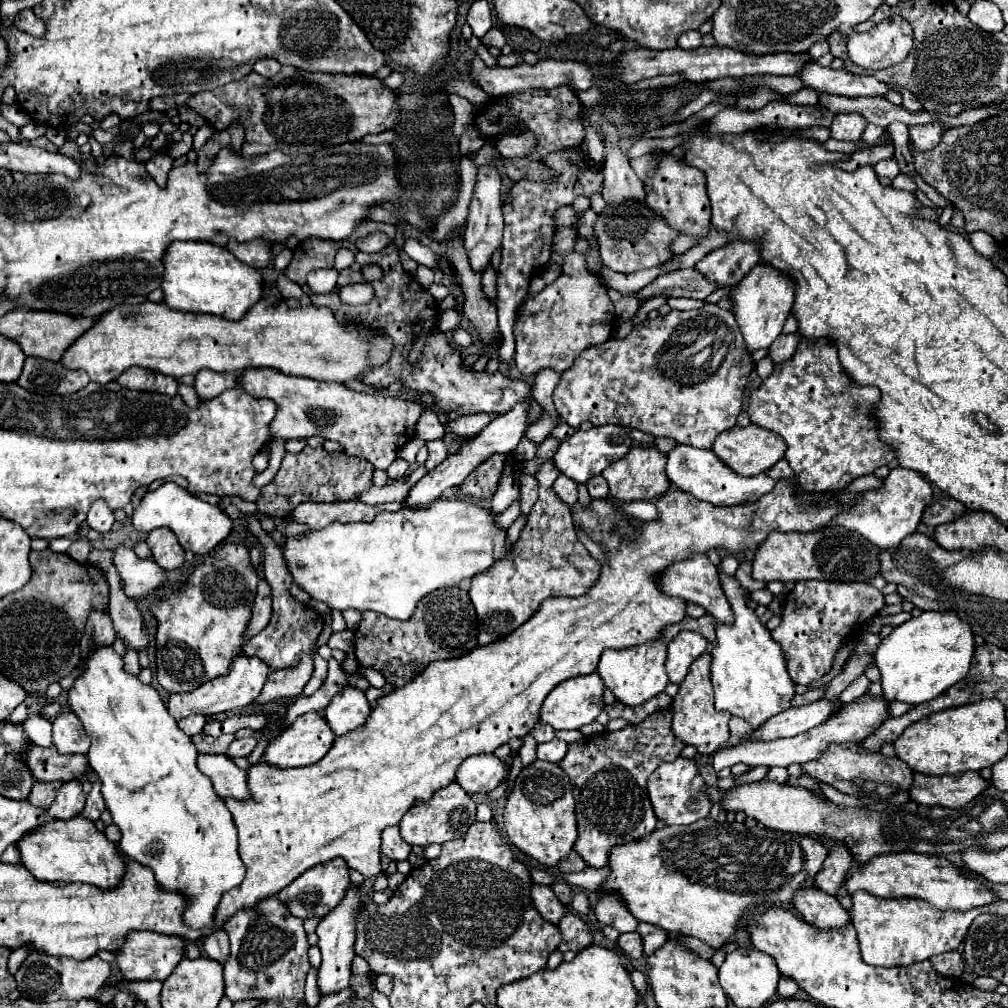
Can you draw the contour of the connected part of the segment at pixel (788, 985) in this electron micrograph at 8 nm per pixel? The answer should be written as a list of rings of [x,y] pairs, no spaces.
[[[780,977],[780,983],[778,983],[778,993],[780,993],[782,997],[792,997],[796,991],[798,991],[798,985],[794,983],[794,979]]]

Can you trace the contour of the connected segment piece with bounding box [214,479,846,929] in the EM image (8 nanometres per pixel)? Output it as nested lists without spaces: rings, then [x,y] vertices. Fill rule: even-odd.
[[[782,479],[760,499],[760,503],[732,507],[716,507],[712,503],[698,501],[680,489],[668,491],[656,501],[658,517],[654,521],[638,521],[640,529],[626,537],[618,549],[606,549],[608,563],[602,565],[598,583],[586,595],[546,599],[532,619],[504,639],[474,647],[462,657],[434,661],[412,683],[380,697],[368,723],[360,727],[360,731],[352,731],[352,735],[338,737],[322,761],[298,769],[268,767],[264,761],[252,765],[246,773],[250,799],[224,799],[238,829],[240,857],[246,863],[246,877],[242,885],[224,893],[214,915],[216,929],[220,929],[236,911],[250,909],[258,899],[276,895],[306,869],[334,857],[342,857],[350,869],[358,869],[366,879],[378,877],[382,873],[382,829],[400,823],[402,815],[416,801],[428,801],[438,787],[450,785],[456,777],[456,767],[466,757],[476,753],[494,753],[496,747],[508,743],[512,737],[526,737],[538,723],[546,695],[564,679],[594,673],[604,649],[626,649],[646,641],[656,641],[666,625],[678,623],[686,617],[686,603],[676,597],[666,597],[658,589],[656,575],[660,571],[674,561],[718,547],[730,553],[756,549],[772,531],[816,531],[834,515],[846,511],[846,507],[840,507],[834,499],[826,499],[820,505],[800,503],[796,499],[798,491],[800,487],[792,479]]]

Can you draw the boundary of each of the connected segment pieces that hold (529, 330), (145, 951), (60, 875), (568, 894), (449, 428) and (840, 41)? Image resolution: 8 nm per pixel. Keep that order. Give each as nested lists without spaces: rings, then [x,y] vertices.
[[[570,253],[560,269],[554,283],[546,285],[538,295],[526,297],[522,315],[514,323],[514,359],[522,375],[536,375],[544,367],[564,373],[584,349],[604,343],[614,331],[614,305],[598,279],[586,271],[584,255]]]
[[[132,931],[122,949],[118,949],[118,967],[124,979],[128,981],[144,981],[144,979],[156,979],[164,981],[174,967],[180,963],[180,959],[186,953],[186,939],[180,939],[176,935],[156,935],[148,931]]]
[[[72,817],[68,821],[50,819],[40,827],[34,827],[16,843],[20,851],[22,865],[38,879],[38,881],[80,881],[90,883],[102,889],[112,889],[120,883],[124,875],[124,861],[118,855],[118,847],[100,833],[94,823],[86,817]]]
[[[556,881],[556,883],[552,885],[552,891],[556,893],[556,897],[558,897],[564,905],[570,905],[570,901],[572,901],[572,891],[570,891],[570,887],[568,887],[566,883]]]
[[[474,413],[474,415],[464,415],[456,421],[446,421],[444,423],[444,431],[446,435],[448,433],[454,433],[454,435],[460,435],[460,437],[472,437],[474,433],[482,431],[492,419],[496,419],[498,415],[496,413]]]
[[[832,33],[828,37],[828,43],[830,43],[830,53],[834,57],[842,57],[844,61],[848,59],[848,53],[846,53],[846,35],[840,35],[840,33]]]

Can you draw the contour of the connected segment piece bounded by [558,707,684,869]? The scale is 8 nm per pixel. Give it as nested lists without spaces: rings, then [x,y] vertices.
[[[670,707],[660,711],[660,729],[648,725],[644,727],[642,723],[624,727],[620,731],[602,731],[592,737],[584,737],[582,741],[576,741],[568,745],[566,757],[558,763],[570,777],[574,799],[576,799],[576,821],[578,821],[578,839],[574,843],[574,849],[582,855],[582,859],[590,867],[604,867],[608,863],[610,849],[618,843],[628,843],[628,841],[638,841],[650,835],[656,829],[656,815],[648,799],[646,791],[646,779],[648,775],[666,761],[674,761],[680,751],[684,749],[684,743],[674,737],[672,729],[672,713]]]

